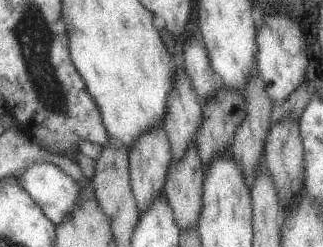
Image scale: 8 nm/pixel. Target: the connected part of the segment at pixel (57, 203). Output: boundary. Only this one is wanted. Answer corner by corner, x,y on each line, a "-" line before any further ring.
47,161
29,163
16,179
54,226
73,211
81,195
77,182

